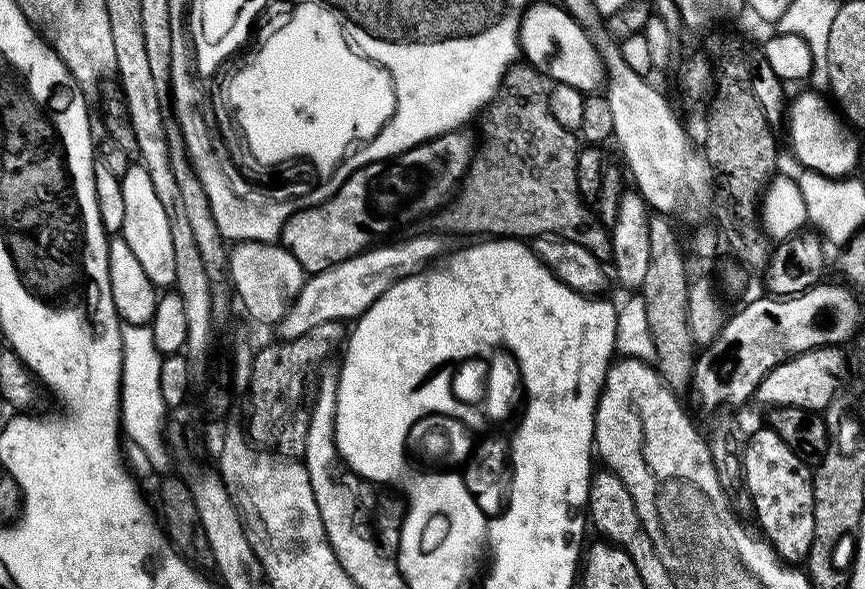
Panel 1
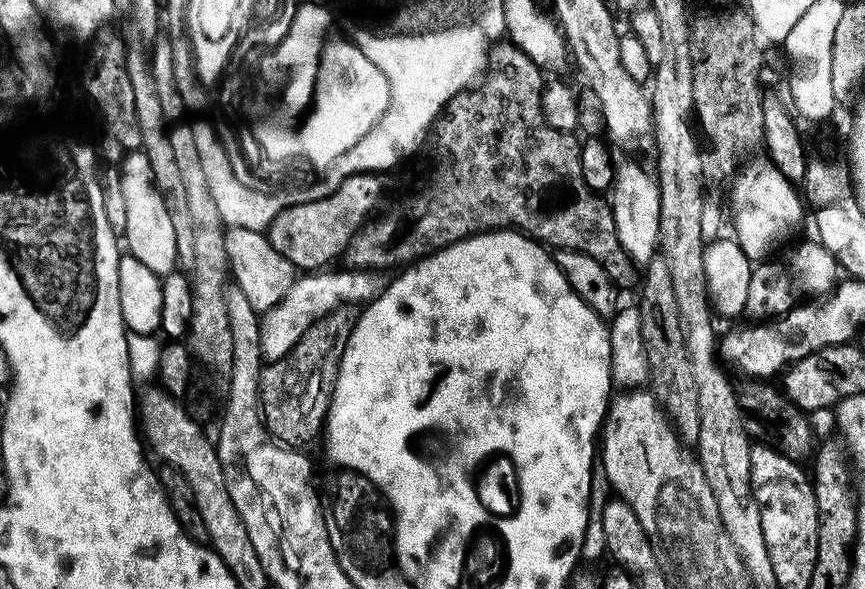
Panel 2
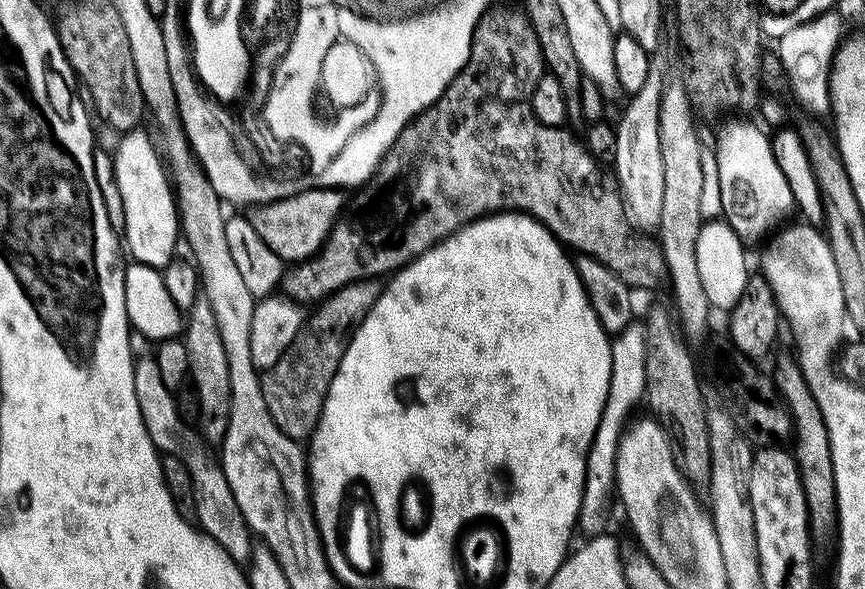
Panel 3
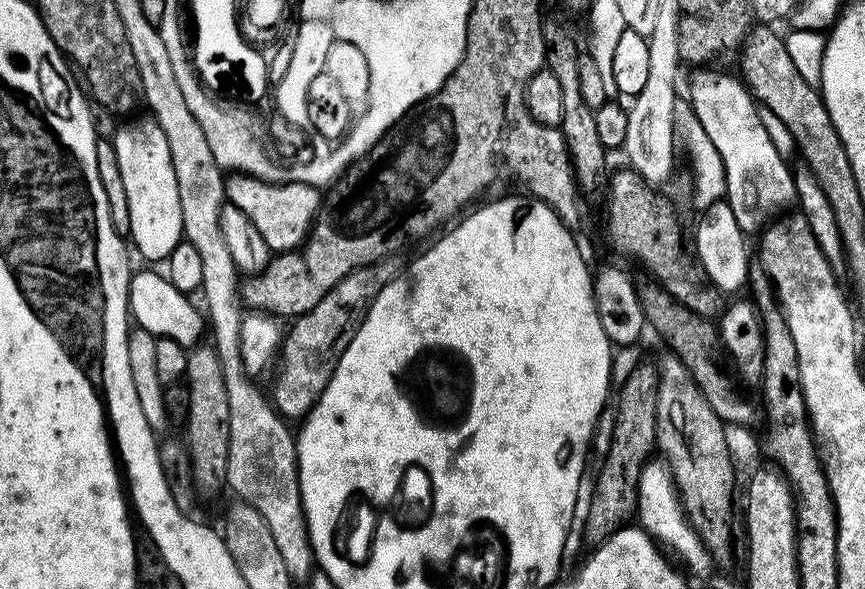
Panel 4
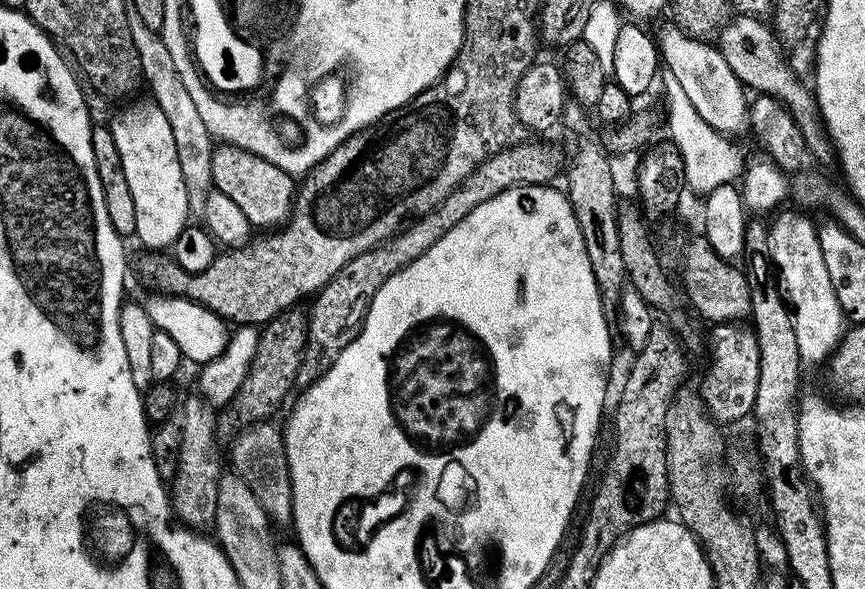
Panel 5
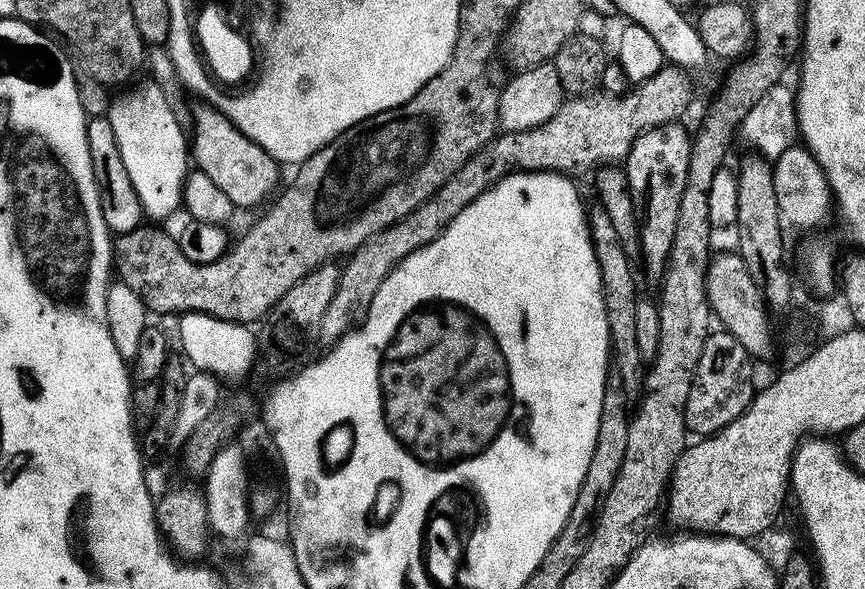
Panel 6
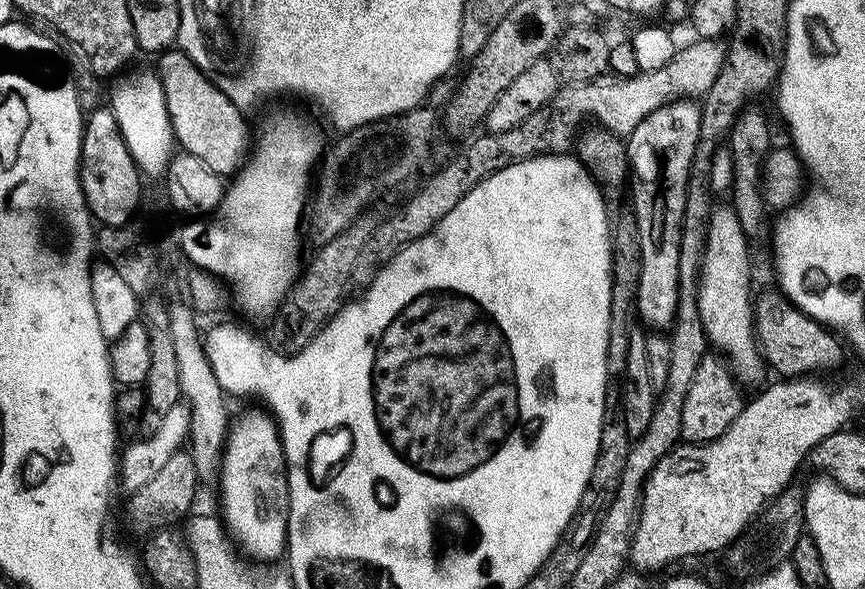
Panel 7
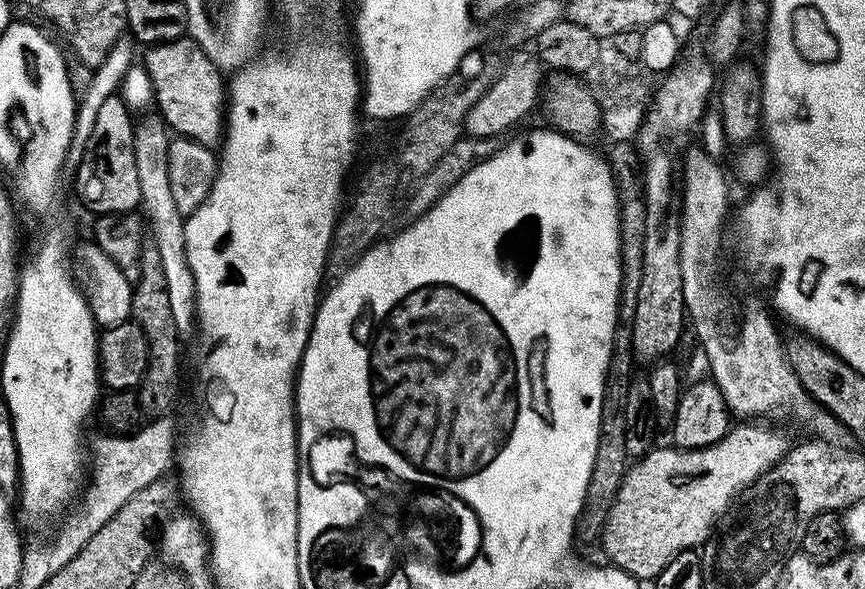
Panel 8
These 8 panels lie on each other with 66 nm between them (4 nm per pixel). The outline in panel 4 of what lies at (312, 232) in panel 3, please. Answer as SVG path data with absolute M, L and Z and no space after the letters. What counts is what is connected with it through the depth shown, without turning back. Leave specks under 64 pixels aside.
M247 174L229 175L224 182L224 194L227 203L238 206L250 222L254 222L254 230L262 234L262 242L273 253L291 252L300 247L308 239L312 230L312 222L322 207L322 192L319 187L302 182L289 184L270 184L256 176Z

